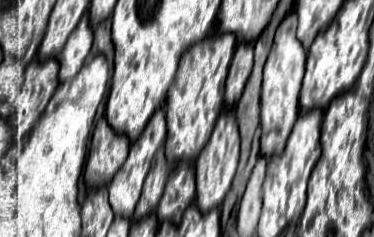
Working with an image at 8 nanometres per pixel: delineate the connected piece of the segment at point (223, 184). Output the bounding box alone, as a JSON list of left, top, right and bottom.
[196,108,240,214]

